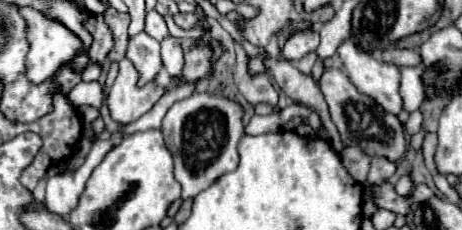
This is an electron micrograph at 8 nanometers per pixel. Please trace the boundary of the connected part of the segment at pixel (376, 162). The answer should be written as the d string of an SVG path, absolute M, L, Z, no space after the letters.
M373 157L371 159L371 171L367 177L367 183L375 183L380 179L389 179L396 172L396 164L391 163L385 157Z

